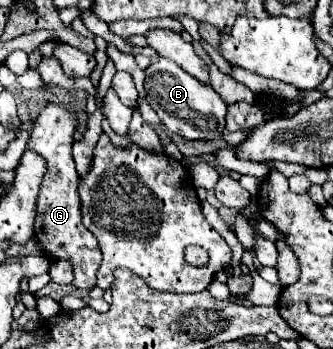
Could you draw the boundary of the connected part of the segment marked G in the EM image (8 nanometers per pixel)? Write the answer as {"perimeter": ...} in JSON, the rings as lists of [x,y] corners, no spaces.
{"perimeter":[[[47,102],[35,120],[35,128],[31,130],[27,148],[41,154],[47,160],[47,172],[37,198],[35,238],[51,258],[71,260],[75,272],[73,284],[77,288],[93,288],[97,282],[95,274],[101,264],[101,250],[93,234],[81,222],[81,198],[77,192],[79,174],[71,156],[71,146],[75,142],[73,134],[77,132],[77,124],[77,114],[73,110],[55,102]]]}

